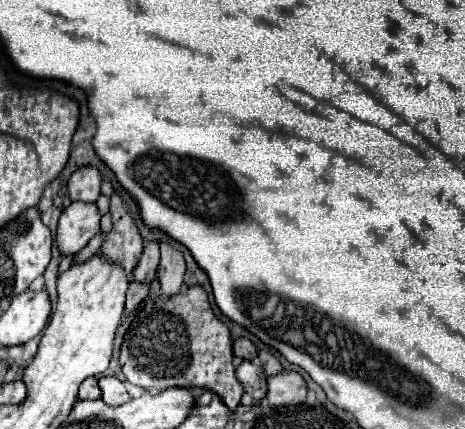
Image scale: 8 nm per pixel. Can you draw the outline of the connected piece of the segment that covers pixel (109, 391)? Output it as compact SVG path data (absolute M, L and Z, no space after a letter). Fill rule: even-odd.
M104 376L98 380L100 384L100 390L102 390L102 400L108 404L108 406L120 406L120 404L126 404L132 396L128 394L126 390L126 382L122 382L120 378L116 376Z

